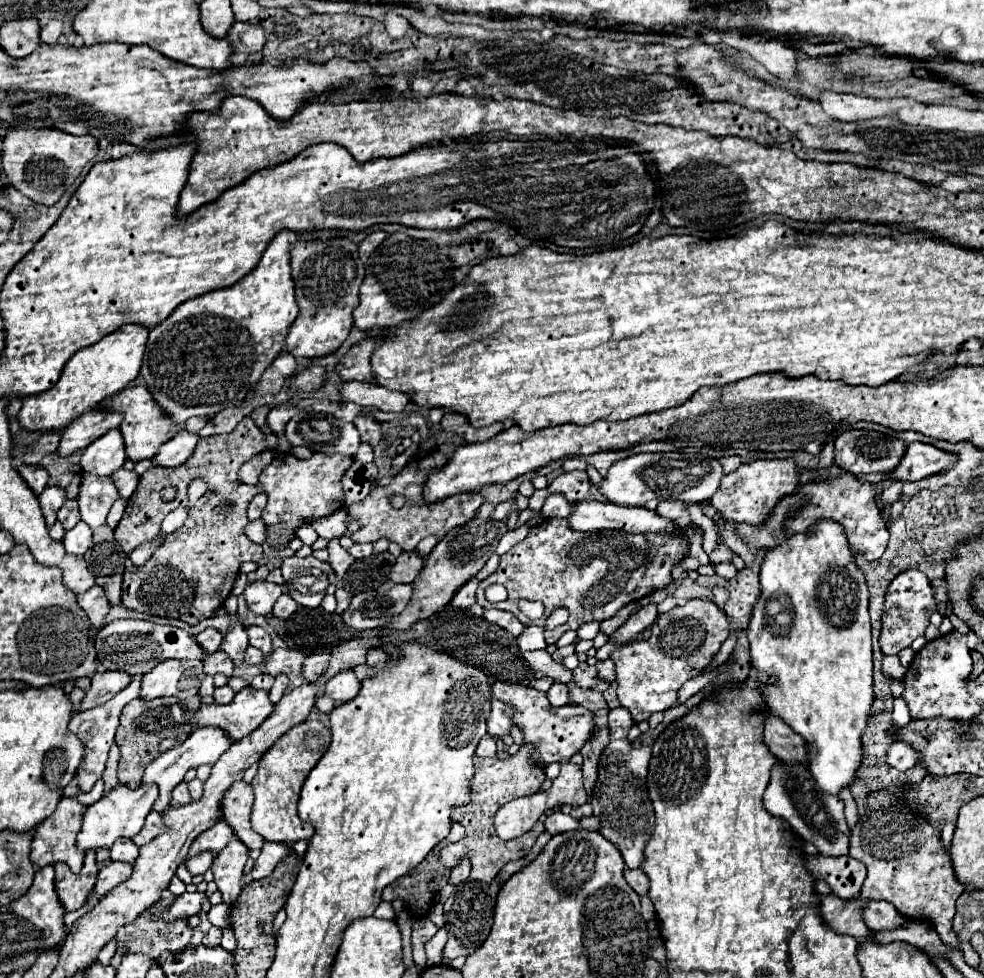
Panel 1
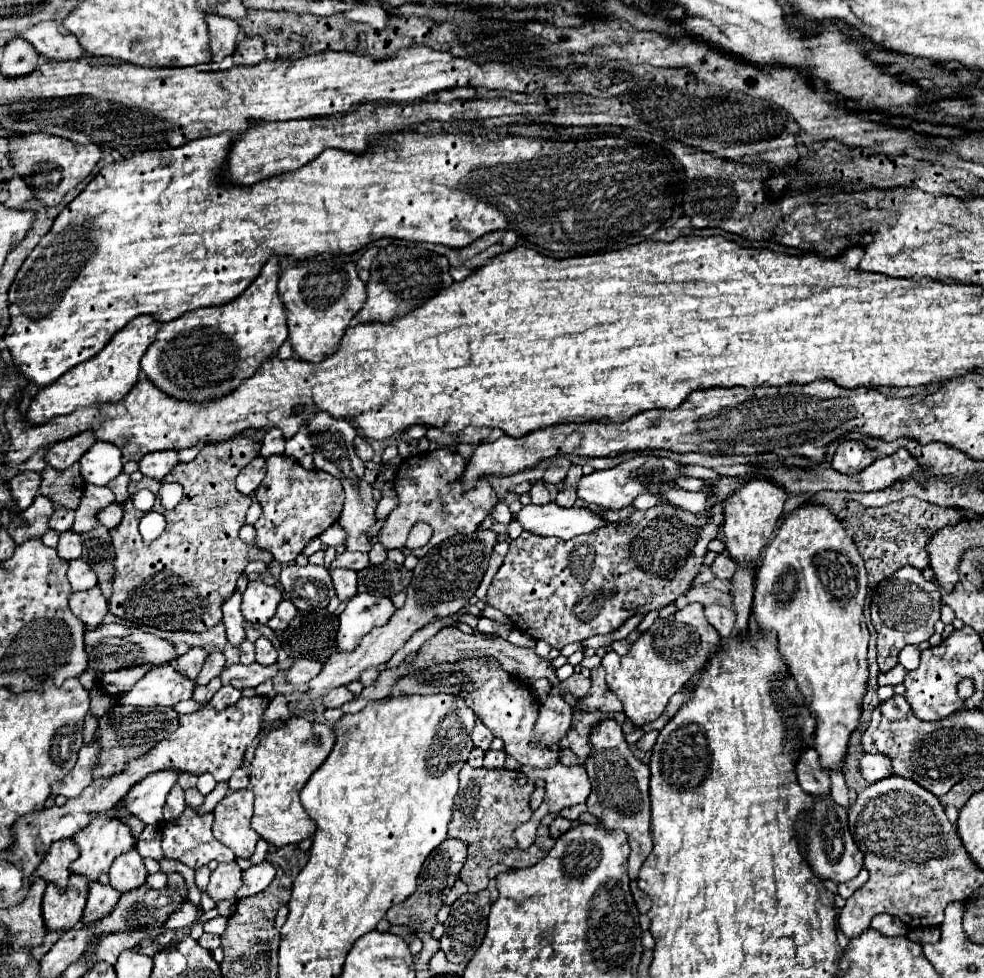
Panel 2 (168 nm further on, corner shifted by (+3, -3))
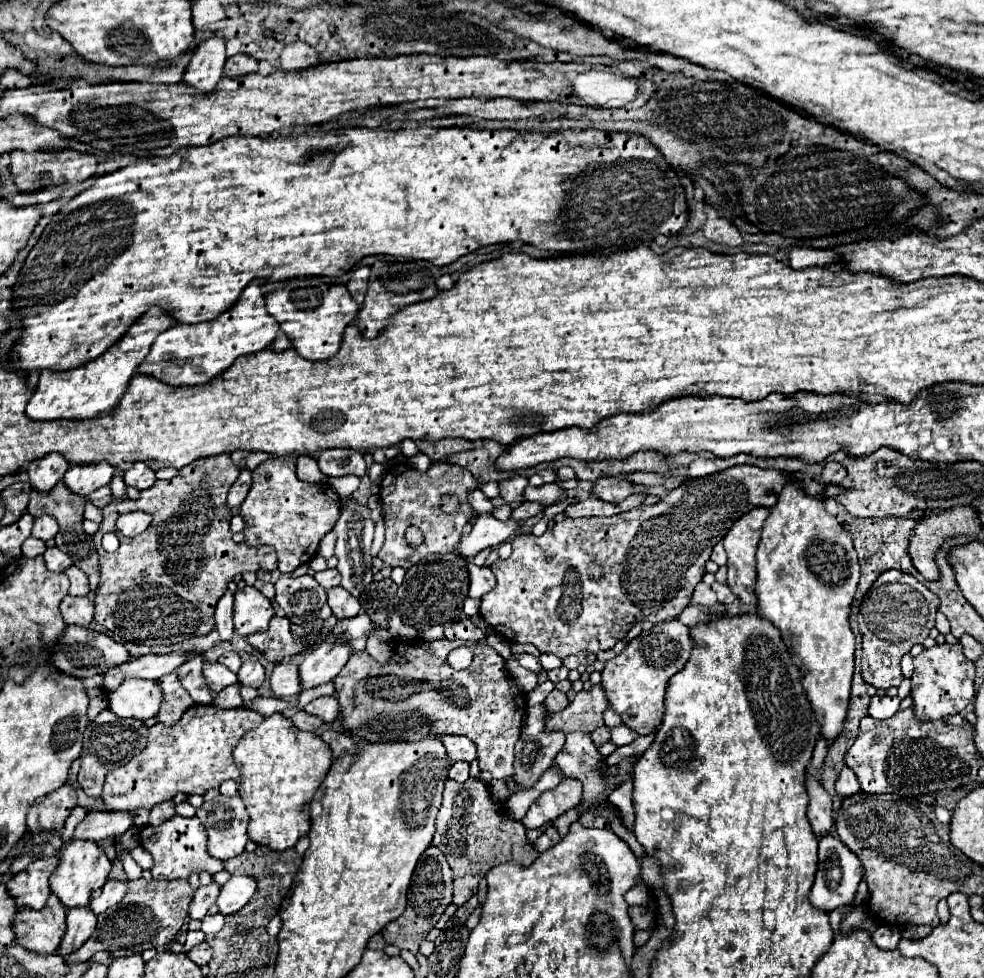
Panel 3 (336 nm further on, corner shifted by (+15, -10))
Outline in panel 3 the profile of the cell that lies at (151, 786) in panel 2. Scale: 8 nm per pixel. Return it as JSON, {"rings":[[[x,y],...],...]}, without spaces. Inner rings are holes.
{"rings":[[[92,812],[76,826],[72,840],[74,838],[84,838],[92,842],[100,842],[106,838],[114,840],[116,836],[124,834],[130,826],[134,826],[132,812]]]}

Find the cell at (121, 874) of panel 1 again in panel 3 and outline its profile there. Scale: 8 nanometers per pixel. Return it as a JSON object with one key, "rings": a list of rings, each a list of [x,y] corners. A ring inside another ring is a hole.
{"rings":[[[76,906],[68,910],[66,924],[68,928],[58,948],[58,954],[62,956],[68,952],[74,952],[76,948],[80,948],[80,944],[84,944],[84,940],[88,940],[88,936],[92,936],[96,928],[96,916],[92,914],[90,906]]]}

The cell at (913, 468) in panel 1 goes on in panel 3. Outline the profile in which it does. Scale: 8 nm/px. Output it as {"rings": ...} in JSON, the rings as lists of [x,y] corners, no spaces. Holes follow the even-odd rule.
{"rings":[[[732,466],[732,468],[726,468],[726,470],[720,470],[720,472],[714,472],[710,476],[704,476],[704,478],[690,478],[686,480],[684,484],[680,484],[678,488],[674,488],[668,496],[664,496],[662,500],[658,500],[656,504],[652,506],[638,506],[638,508],[632,508],[628,512],[622,512],[622,514],[616,514],[616,516],[592,516],[592,518],[566,518],[562,522],[556,522],[556,526],[552,528],[552,532],[546,532],[542,536],[534,536],[534,534],[528,534],[524,532],[524,536],[514,536],[512,538],[512,554],[510,558],[506,560],[496,560],[492,564],[492,572],[496,576],[496,588],[490,590],[488,594],[482,596],[482,606],[480,606],[480,616],[486,620],[486,624],[490,624],[500,636],[504,636],[508,642],[520,642],[520,644],[534,644],[540,652],[552,652],[556,654],[558,658],[566,658],[570,654],[578,654],[578,652],[598,652],[598,650],[610,650],[614,648],[616,640],[620,638],[626,638],[628,630],[636,624],[636,622],[652,622],[652,624],[658,624],[662,620],[668,620],[668,618],[676,618],[680,616],[680,612],[688,606],[690,602],[690,596],[696,588],[696,584],[702,580],[704,576],[704,564],[708,562],[710,558],[710,552],[714,548],[714,544],[718,544],[728,528],[734,524],[736,518],[740,518],[744,512],[748,512],[748,508],[756,508],[756,506],[766,506],[766,508],[772,508],[776,502],[778,502],[778,494],[782,492],[782,488],[786,484],[798,484],[808,496],[822,496],[824,490],[826,490],[826,484],[822,482],[816,482],[816,480],[810,480],[810,482],[802,482],[802,480],[796,480],[796,478],[790,478],[788,474],[780,472],[780,470],[774,470],[774,468],[758,468],[758,466]],[[592,564],[598,564],[602,568],[602,576],[596,580],[594,576],[590,576],[590,566]],[[578,574],[580,574],[580,592],[582,592],[582,600],[580,600],[580,608],[578,608]]]}

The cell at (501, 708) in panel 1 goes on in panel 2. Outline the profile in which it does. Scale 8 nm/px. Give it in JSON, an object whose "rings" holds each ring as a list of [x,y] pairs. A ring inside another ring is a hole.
{"rings":[[[476,719],[476,725],[474,725],[474,729],[472,729],[472,741],[474,741],[474,747],[480,747],[482,751],[488,751],[492,739],[494,739],[492,731],[490,731],[480,719]]]}

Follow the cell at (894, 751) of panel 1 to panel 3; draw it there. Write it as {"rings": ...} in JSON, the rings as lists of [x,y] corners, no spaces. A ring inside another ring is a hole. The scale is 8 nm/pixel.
{"rings":[[[844,766],[838,780],[836,780],[836,792],[846,798],[846,796],[852,796],[852,794],[858,794],[860,792],[860,784],[858,784],[858,778],[856,774],[852,772],[852,768]]]}

